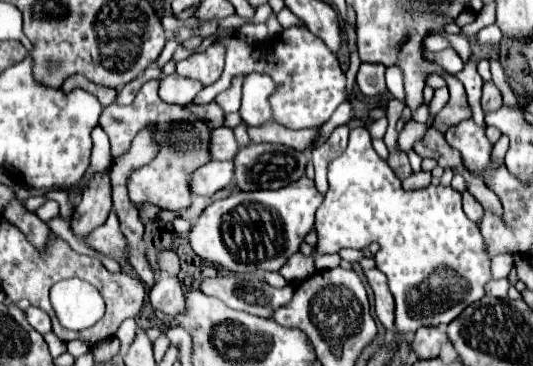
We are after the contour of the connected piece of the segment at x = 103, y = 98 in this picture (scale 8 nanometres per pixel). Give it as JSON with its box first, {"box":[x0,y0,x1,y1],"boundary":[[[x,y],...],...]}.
{"box":[64,75,116,107],"boundary":[[[82,75],[70,77],[70,79],[64,83],[64,89],[70,91],[70,89],[74,89],[76,85],[82,87],[82,89],[86,89],[86,91],[90,91],[90,93],[94,93],[94,95],[100,99],[100,103],[102,103],[104,107],[116,101],[116,89],[108,89],[108,87],[96,85],[96,83],[92,83],[90,79],[86,79],[86,77],[82,77]]]}

